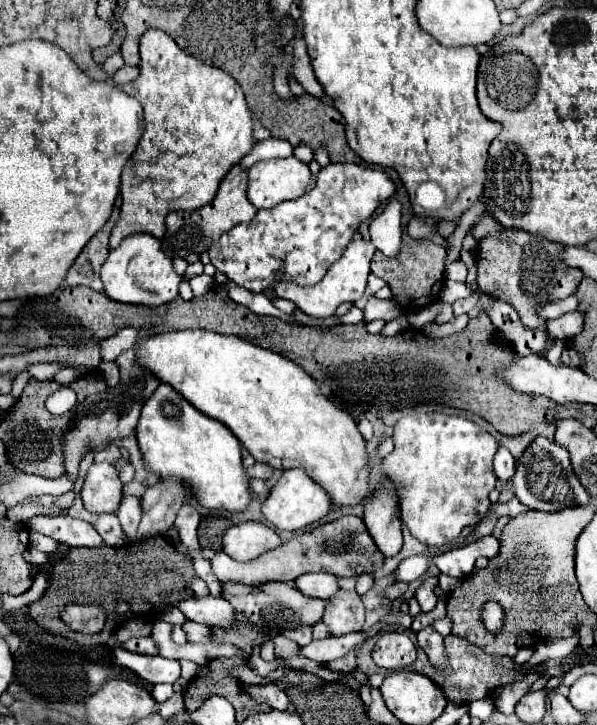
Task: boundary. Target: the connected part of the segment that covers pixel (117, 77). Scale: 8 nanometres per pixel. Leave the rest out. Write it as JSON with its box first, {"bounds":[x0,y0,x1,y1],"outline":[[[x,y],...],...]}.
{"bounds":[113,65,139,83],"outline":[[[125,65],[125,67],[121,67],[115,75],[113,75],[113,81],[115,83],[131,83],[131,81],[135,81],[137,79],[137,75],[139,75],[139,69],[137,67],[129,67],[129,65]]]}

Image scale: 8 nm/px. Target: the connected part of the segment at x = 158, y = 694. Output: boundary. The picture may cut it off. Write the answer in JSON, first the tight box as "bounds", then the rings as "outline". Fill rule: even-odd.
{"bounds":[153,683,173,703],"outline":[[[159,683],[159,685],[155,685],[155,689],[153,689],[153,697],[155,697],[157,703],[167,701],[171,695],[173,695],[173,685],[169,685],[169,683]]]}

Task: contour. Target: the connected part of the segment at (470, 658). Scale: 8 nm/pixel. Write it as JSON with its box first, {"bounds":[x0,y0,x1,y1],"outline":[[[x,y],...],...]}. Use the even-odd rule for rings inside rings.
{"bounds":[425,635,525,703],"outline":[[[455,635],[447,637],[445,649],[447,649],[447,657],[449,657],[447,671],[437,669],[425,657],[425,675],[431,677],[445,691],[445,695],[447,695],[449,701],[455,701],[455,703],[473,703],[477,699],[489,697],[495,687],[507,685],[507,683],[515,683],[515,681],[521,681],[525,677],[525,673],[521,671],[521,665],[515,665],[513,659],[487,655],[483,649],[479,649],[479,647],[467,643],[465,639],[459,639]]]}

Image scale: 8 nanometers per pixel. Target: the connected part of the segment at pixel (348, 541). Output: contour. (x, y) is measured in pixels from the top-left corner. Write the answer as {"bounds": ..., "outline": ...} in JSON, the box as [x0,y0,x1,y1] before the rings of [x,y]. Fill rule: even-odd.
{"bounds":[211,515,385,585],"outline":[[[345,515],[333,523],[319,525],[315,531],[295,535],[281,547],[271,549],[247,563],[235,561],[227,553],[217,553],[211,559],[211,567],[221,583],[233,581],[233,583],[257,585],[269,581],[295,581],[299,575],[319,573],[319,571],[331,573],[335,577],[357,577],[361,573],[373,573],[375,569],[383,567],[383,561],[385,555],[375,547],[363,519],[355,515]]]}

